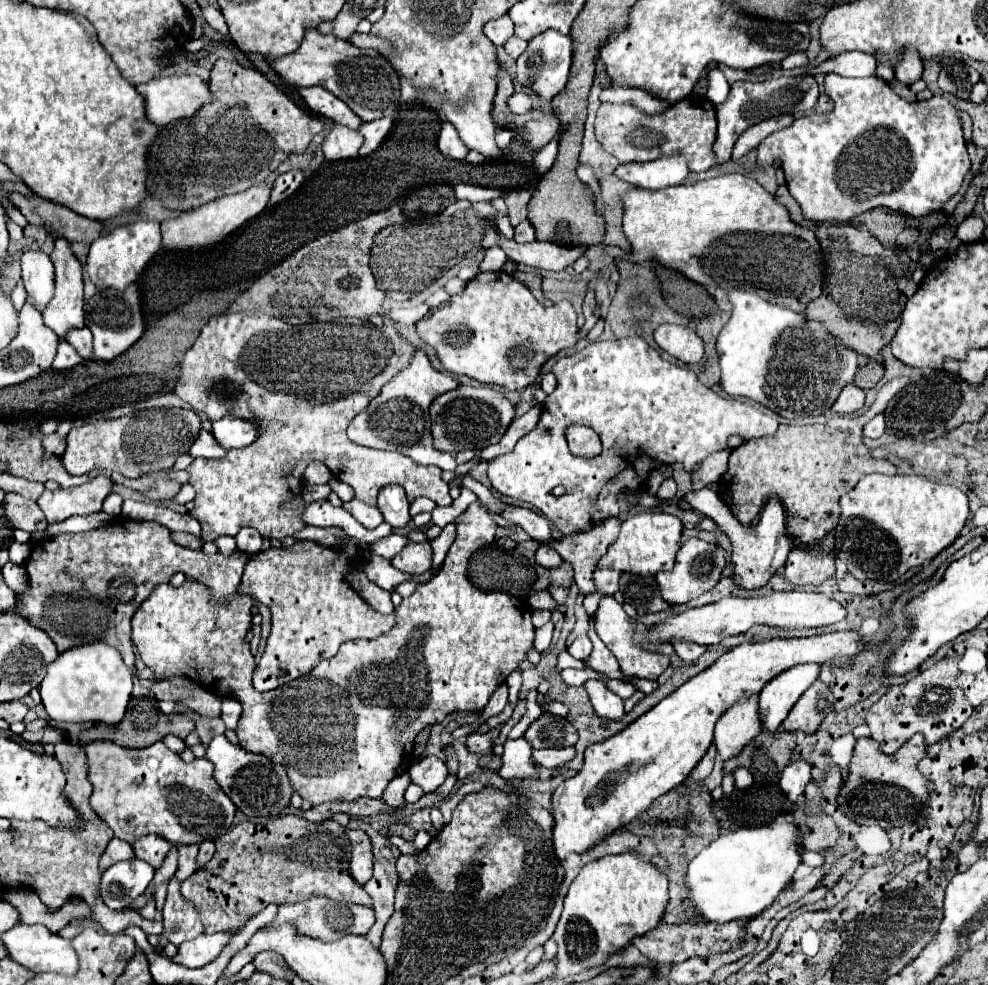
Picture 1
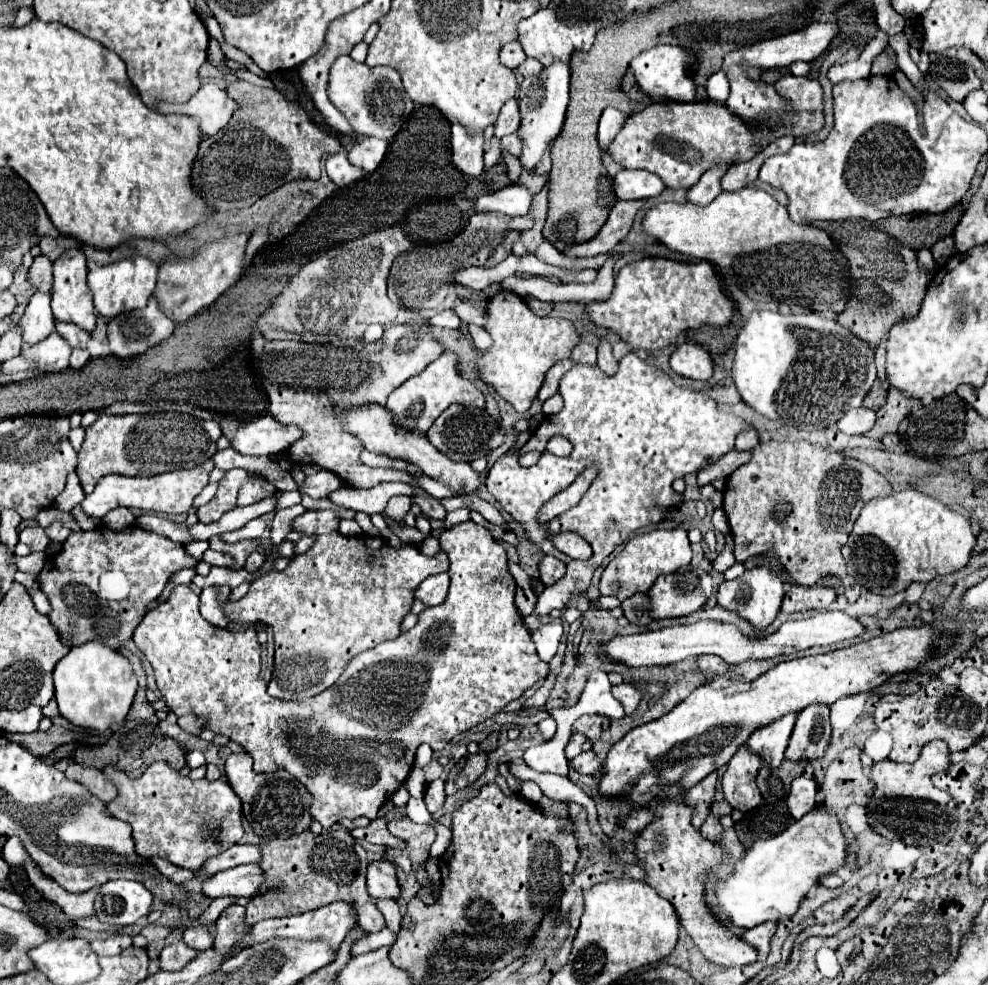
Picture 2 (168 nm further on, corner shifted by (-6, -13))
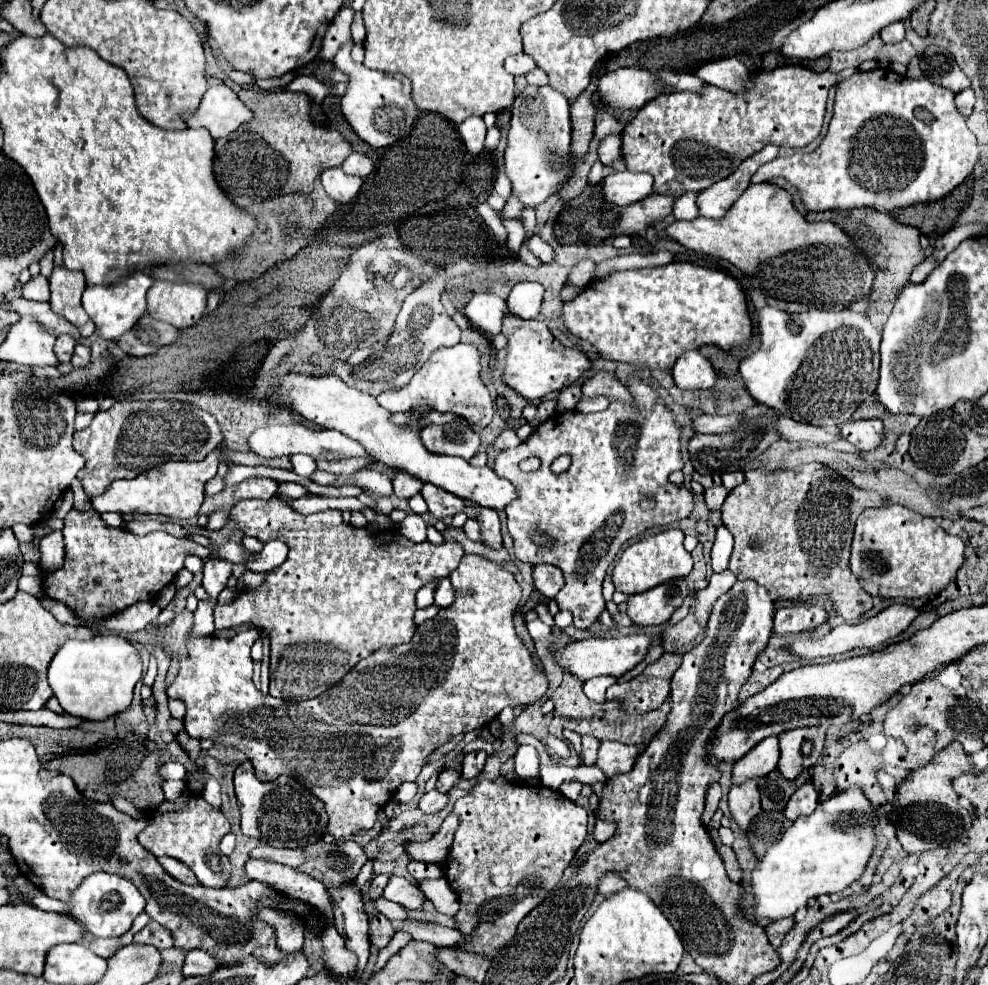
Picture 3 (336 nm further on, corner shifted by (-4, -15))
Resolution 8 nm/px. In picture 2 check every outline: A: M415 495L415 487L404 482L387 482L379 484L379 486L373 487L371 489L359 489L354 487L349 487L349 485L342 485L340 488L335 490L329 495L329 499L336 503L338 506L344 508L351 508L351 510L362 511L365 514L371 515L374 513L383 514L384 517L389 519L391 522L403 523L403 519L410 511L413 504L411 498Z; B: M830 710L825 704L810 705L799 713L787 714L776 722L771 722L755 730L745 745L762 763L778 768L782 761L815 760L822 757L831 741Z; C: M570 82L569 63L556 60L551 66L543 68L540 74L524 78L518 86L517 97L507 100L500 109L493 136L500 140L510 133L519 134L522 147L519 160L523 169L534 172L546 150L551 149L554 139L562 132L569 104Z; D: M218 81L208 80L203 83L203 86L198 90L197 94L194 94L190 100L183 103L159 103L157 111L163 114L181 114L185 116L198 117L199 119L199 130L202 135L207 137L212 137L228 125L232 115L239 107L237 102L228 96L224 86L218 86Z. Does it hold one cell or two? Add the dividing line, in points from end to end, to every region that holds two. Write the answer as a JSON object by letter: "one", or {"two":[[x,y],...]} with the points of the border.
{"A":{"two":[[410,497],[404,494],[391,496],[386,502],[383,513]]},"B":{"two":[[797,713],[783,753],[784,759]]},"C":{"two":[[517,97],[516,102],[519,113],[517,132]]},"D":"one"}

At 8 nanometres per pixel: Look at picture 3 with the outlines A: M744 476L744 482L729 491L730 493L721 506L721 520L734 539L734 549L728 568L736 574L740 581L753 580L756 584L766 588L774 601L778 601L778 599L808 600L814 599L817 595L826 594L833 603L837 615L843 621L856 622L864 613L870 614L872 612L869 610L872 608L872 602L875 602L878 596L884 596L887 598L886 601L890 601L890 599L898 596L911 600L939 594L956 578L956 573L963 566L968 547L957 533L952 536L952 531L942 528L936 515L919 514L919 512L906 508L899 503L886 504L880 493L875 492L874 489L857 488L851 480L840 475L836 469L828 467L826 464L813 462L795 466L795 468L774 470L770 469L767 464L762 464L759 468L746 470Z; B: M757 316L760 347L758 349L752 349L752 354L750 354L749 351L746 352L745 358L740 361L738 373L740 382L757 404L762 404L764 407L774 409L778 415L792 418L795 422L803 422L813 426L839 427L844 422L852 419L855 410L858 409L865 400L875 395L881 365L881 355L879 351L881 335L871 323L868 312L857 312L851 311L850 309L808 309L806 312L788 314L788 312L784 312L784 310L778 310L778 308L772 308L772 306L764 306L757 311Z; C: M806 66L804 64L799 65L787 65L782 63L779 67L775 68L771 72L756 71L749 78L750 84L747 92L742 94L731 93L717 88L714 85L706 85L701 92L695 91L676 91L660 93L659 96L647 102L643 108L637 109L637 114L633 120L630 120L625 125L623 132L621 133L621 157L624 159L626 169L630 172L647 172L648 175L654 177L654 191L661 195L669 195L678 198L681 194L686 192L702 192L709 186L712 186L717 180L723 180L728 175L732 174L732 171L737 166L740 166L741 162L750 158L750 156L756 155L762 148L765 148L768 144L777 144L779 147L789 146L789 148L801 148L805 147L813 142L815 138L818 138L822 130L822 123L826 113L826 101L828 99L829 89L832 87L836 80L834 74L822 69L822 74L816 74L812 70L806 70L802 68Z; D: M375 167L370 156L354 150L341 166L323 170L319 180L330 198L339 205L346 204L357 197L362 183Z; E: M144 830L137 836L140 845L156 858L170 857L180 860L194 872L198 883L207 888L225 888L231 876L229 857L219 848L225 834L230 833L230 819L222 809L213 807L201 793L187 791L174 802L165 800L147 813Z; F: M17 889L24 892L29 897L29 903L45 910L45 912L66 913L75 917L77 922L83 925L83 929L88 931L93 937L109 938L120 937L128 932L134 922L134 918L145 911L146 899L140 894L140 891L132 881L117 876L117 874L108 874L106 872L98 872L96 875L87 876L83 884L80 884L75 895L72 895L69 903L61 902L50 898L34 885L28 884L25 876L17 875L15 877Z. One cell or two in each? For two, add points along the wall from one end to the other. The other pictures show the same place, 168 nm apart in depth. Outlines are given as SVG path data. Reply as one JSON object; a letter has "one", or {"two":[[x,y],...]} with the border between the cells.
{"A":{"two":[[885,504],[868,506],[857,516],[854,523],[848,559],[851,573],[875,598]]},"B":"one","C":"one","D":{"two":[[340,167],[346,172],[358,175],[364,179]]},"E":"one","F":"one"}

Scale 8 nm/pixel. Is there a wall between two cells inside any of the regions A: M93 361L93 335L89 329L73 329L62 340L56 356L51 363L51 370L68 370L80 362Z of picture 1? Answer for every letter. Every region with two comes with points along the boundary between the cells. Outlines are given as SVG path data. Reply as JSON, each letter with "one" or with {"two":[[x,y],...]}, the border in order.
{"A":{"two":[[64,340],[72,347],[81,361]]}}

